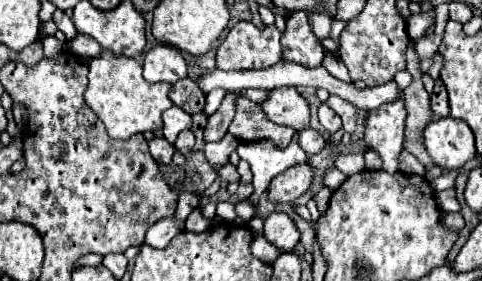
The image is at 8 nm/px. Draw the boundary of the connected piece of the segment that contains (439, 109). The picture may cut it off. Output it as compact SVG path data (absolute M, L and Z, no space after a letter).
M436 80L434 92L432 92L432 112L436 118L446 118L450 116L450 106L448 106L448 90L444 88L442 80Z

